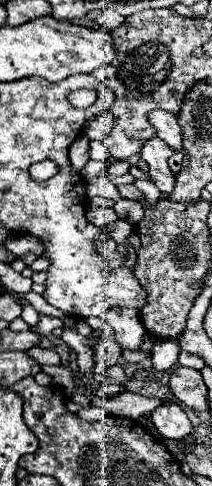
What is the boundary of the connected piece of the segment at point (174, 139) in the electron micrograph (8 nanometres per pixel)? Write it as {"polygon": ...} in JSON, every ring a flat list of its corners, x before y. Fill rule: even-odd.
{"polygon":[[153,110,151,114,149,114,149,120,151,120,151,124,157,128,157,132,159,132,159,138,167,144,167,146,171,146,173,150,181,150,183,148,183,132,179,130,179,124,177,124,177,118,173,116,173,114,169,114,169,112,163,112,163,110]]}

